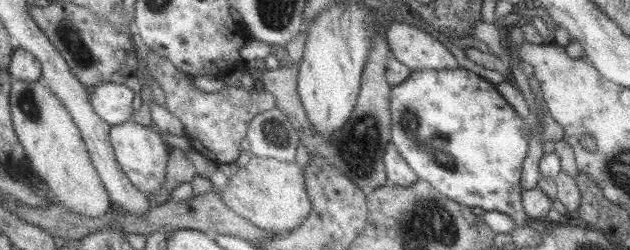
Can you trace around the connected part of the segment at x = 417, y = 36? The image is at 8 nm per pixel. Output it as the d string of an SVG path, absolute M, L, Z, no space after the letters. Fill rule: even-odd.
M387 19L385 41L389 52L398 62L412 70L458 69L456 59L447 51L440 40L423 29L406 23Z

